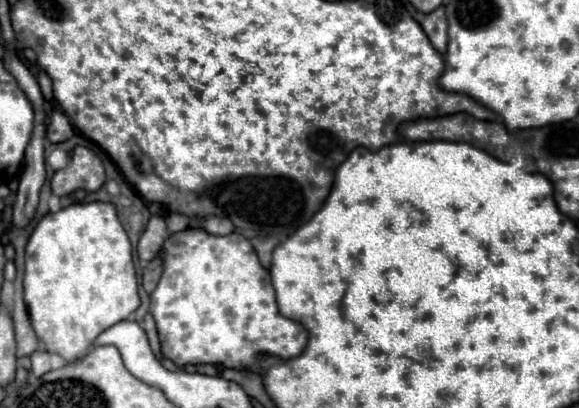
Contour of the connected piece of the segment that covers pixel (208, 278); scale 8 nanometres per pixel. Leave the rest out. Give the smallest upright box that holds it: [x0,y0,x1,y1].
[150,229,308,371]

